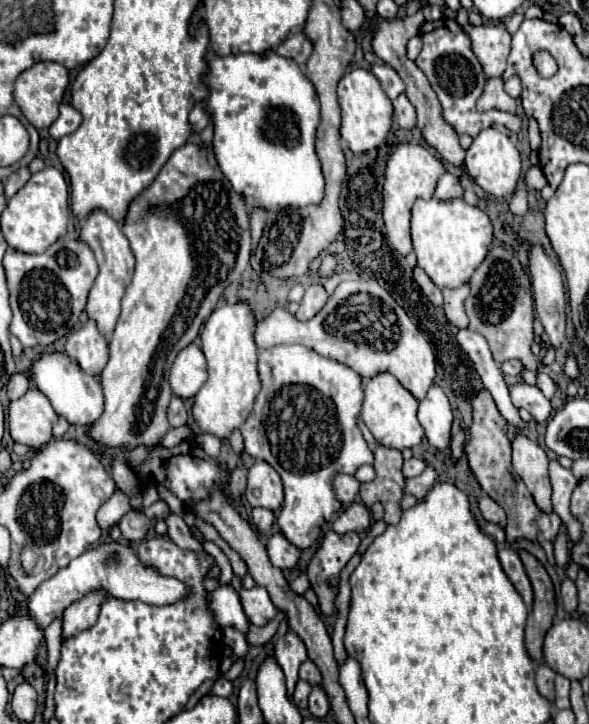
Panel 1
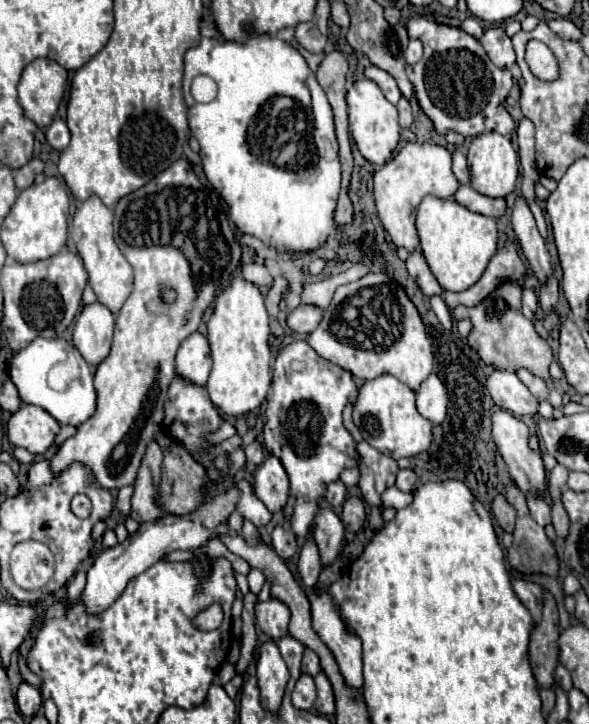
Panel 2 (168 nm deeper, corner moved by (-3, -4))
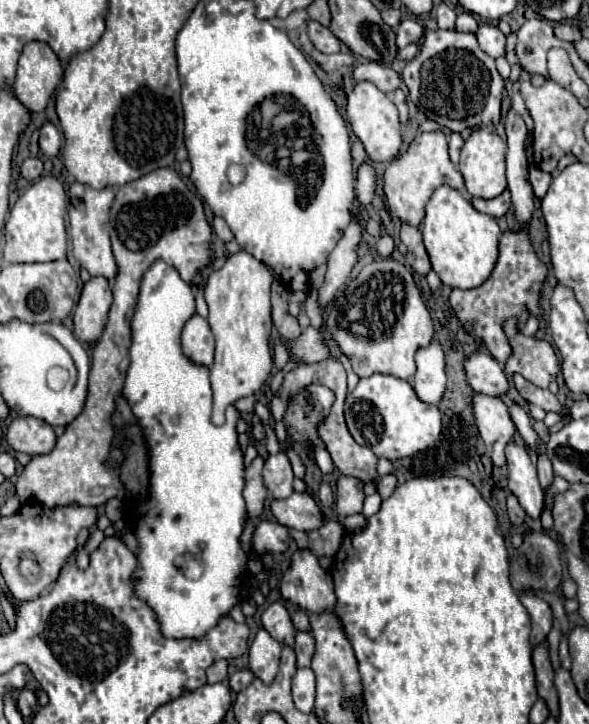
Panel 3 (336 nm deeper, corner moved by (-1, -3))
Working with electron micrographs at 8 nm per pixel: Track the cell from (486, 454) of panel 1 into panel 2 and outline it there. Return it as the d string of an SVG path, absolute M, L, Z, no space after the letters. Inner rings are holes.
M510 485L506 487L506 499L518 511L518 521L514 529L514 545L512 545L514 549L508 549L510 567L524 575L544 573L550 577L558 577L556 549L552 541L546 537L544 527L532 521L526 501L524 501L524 493L516 485Z

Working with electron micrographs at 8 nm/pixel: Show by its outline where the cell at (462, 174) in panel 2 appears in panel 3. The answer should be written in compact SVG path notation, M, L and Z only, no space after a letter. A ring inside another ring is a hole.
M452 134L452 136L450 136L450 160L452 160L454 164L458 164L458 156L460 156L462 144L464 144L464 140L462 140L460 134Z

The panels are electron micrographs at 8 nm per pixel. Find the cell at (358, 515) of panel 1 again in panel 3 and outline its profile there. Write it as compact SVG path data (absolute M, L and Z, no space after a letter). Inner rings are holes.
M348 476L338 478L338 482L336 482L336 514L340 520L362 512L362 504L364 504L362 486L364 484L358 478L348 478Z

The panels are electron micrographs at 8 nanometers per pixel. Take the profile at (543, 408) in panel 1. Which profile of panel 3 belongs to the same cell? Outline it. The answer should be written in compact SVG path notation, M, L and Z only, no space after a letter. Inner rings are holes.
M474 352L466 360L466 376L474 392L502 398L510 390L510 382L500 364L488 352Z

